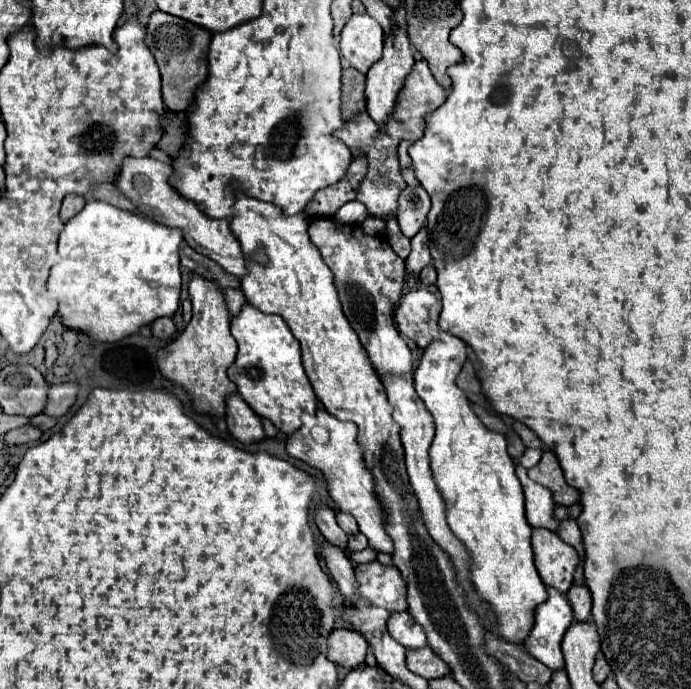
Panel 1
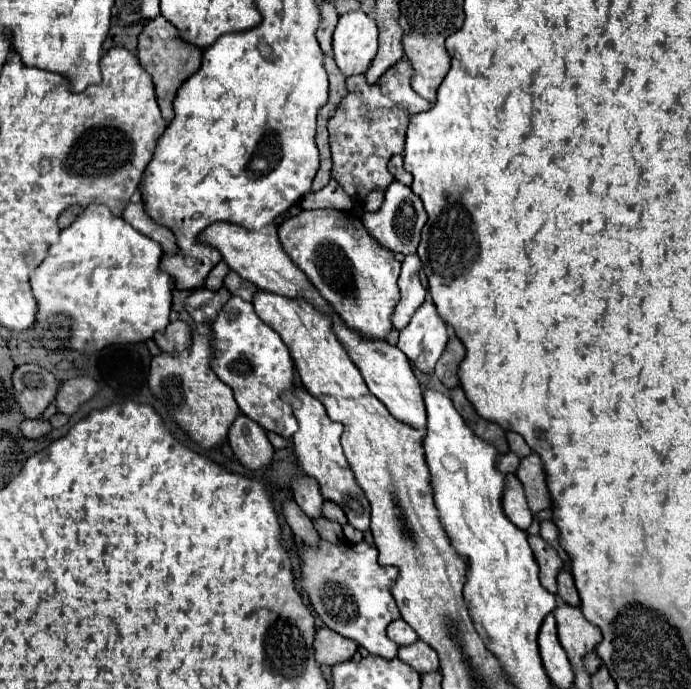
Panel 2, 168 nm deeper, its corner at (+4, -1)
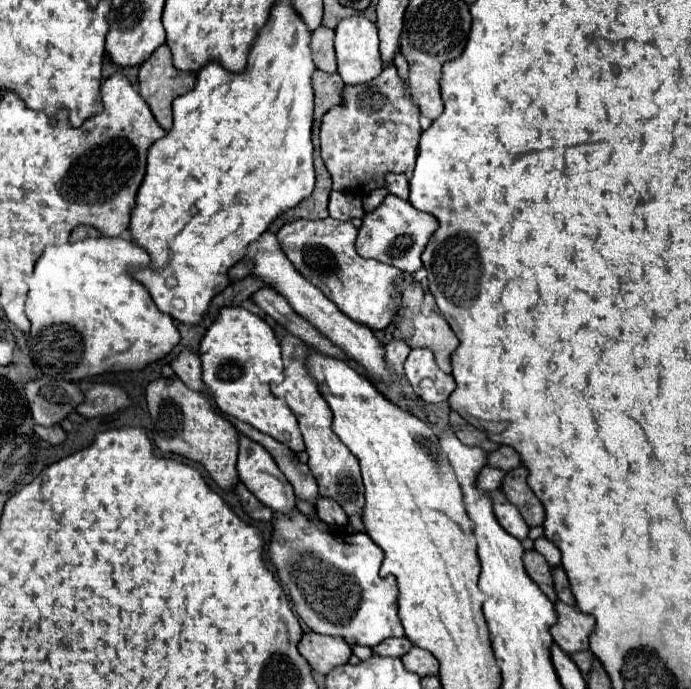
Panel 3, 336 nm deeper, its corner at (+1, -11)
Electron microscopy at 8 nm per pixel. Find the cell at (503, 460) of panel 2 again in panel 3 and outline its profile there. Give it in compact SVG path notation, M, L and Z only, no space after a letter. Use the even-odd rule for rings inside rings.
M483 467L479 477L477 477L477 483L485 491L495 491L501 487L503 475L505 475L505 471L499 471L497 467Z

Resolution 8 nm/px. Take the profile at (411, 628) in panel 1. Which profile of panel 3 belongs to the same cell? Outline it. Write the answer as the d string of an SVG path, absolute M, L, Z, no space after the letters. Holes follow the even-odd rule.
M391 637L385 639L383 643L379 643L373 653L381 655L381 657L403 657L407 651L411 651L413 643L407 637Z

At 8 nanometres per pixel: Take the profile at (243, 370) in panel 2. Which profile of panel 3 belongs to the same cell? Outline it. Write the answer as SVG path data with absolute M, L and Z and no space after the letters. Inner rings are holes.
M223 307L219 311L219 317L213 321L213 325L207 329L207 333L201 341L199 357L201 357L201 365L203 365L203 383L207 385L217 407L223 413L227 413L243 423L253 425L255 429L277 439L279 443L287 445L295 453L305 449L293 411L283 403L283 399L277 399L271 393L271 383L283 381L283 361L281 361L281 347L275 337L275 331L261 317L253 315L251 311L247 311L243 307Z

